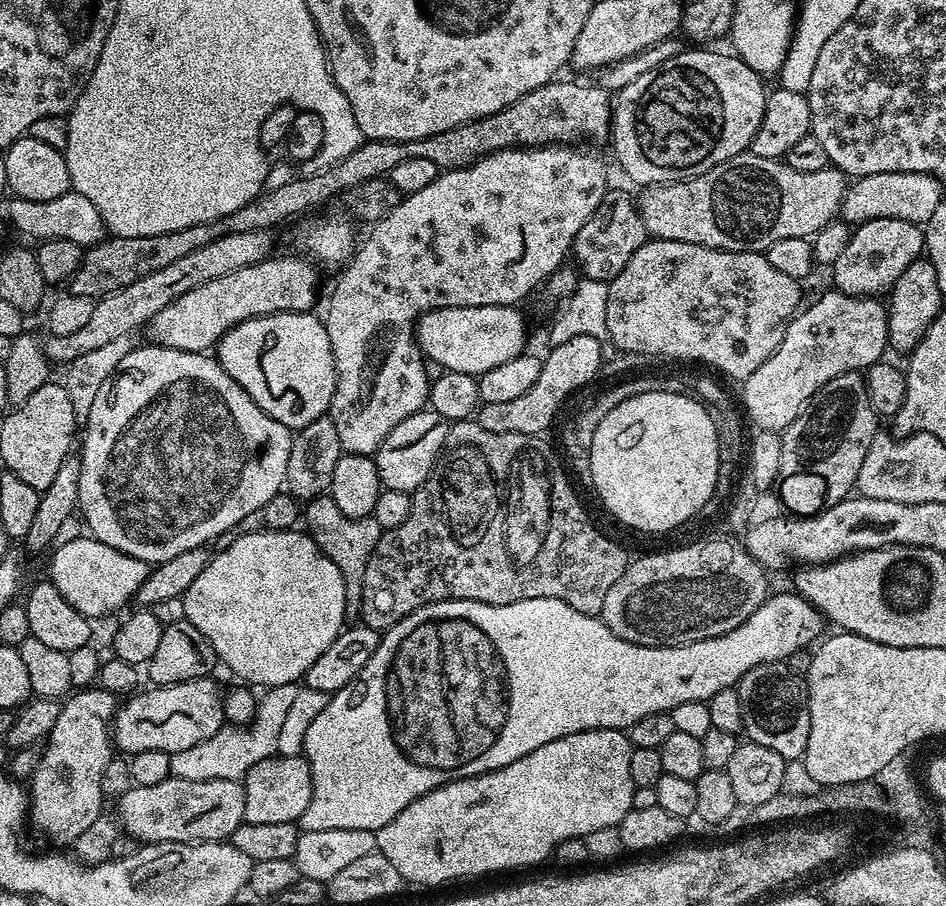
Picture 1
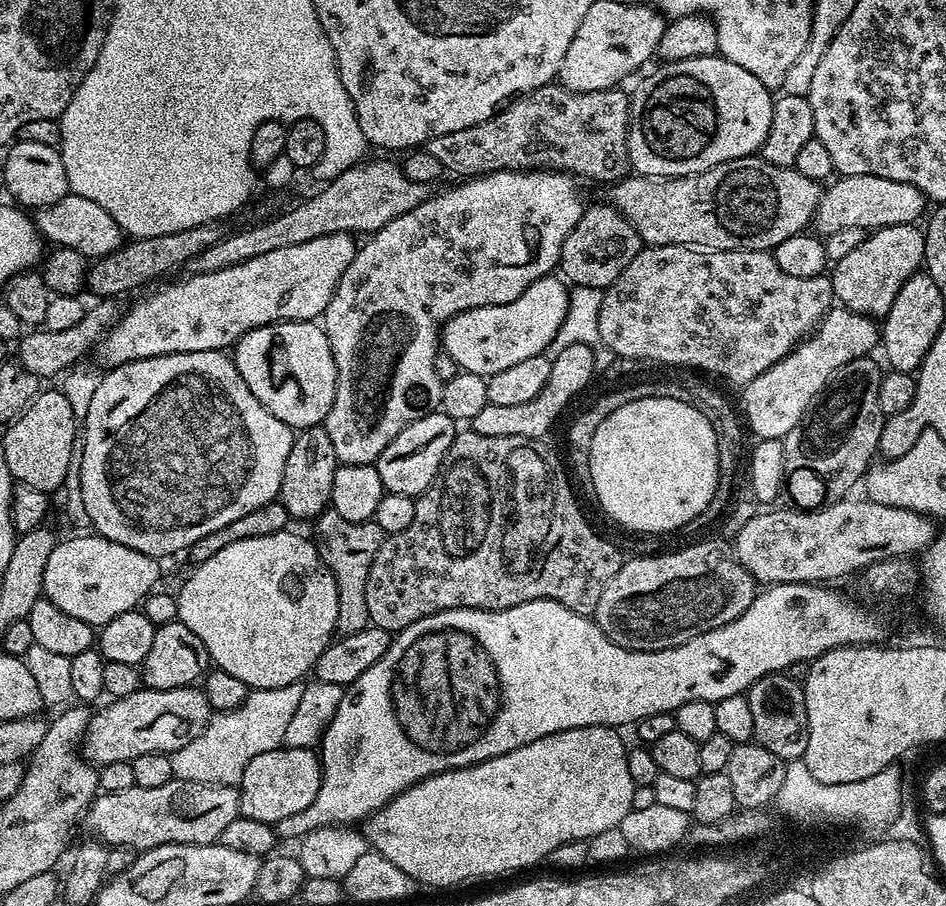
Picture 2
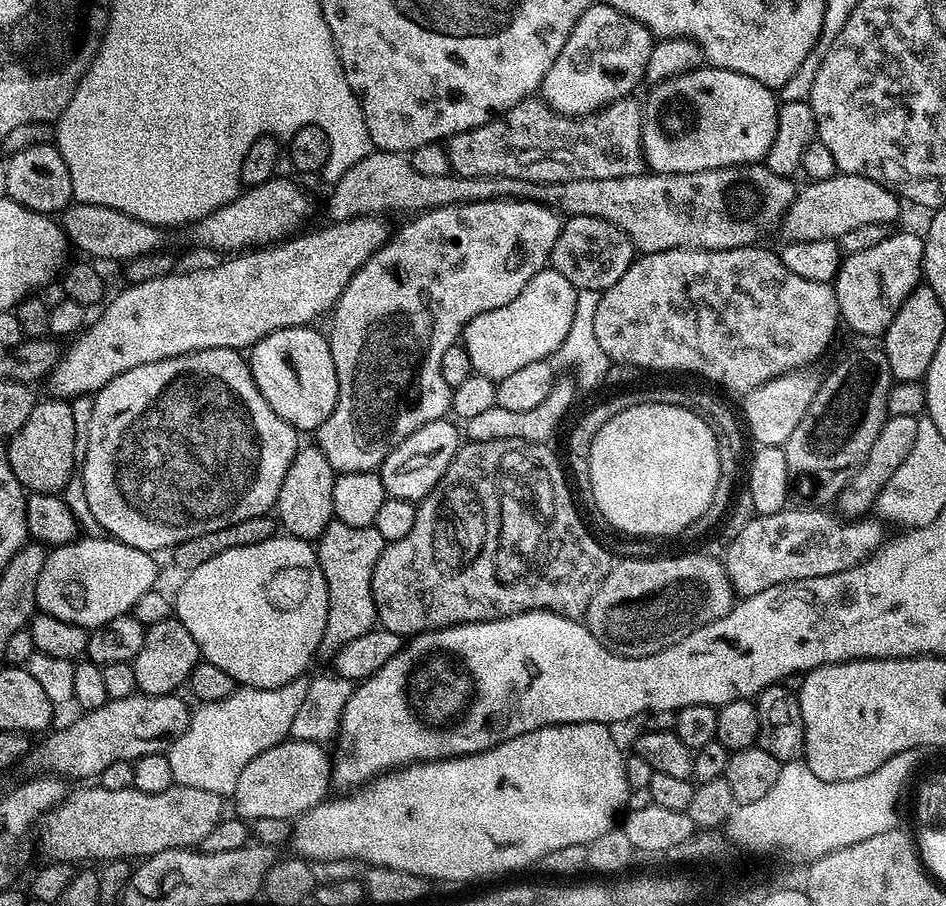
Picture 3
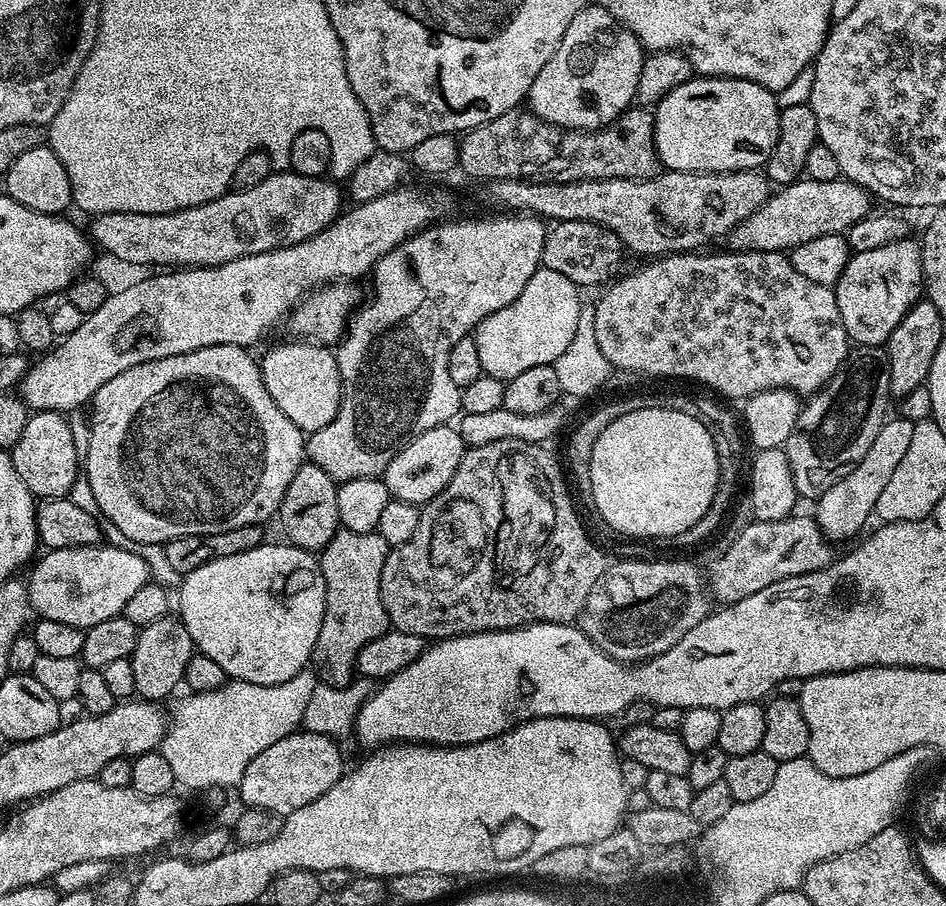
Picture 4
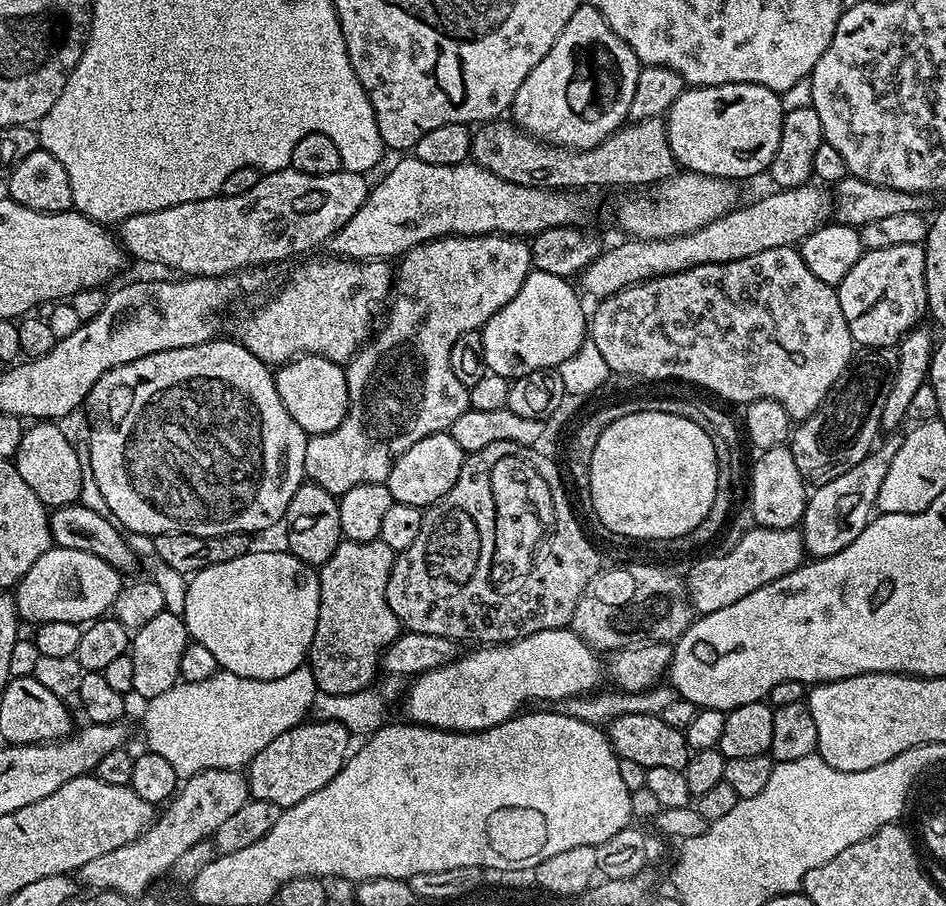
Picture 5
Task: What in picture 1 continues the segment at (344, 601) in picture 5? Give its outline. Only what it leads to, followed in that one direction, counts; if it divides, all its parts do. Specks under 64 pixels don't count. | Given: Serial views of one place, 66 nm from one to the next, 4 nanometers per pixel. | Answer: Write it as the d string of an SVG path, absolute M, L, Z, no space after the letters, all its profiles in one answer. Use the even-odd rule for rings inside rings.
M325 494L316 496L303 505L302 524L307 535L311 536L313 542L320 547L322 554L326 554L326 558L330 558L330 562L334 562L334 566L338 566L346 586L348 616L359 617L360 595L362 594L366 562L370 562L370 554L374 554L374 546L382 531L378 522L372 515L350 518L346 514L342 514L342 510L338 510L338 505L334 503L334 498Z

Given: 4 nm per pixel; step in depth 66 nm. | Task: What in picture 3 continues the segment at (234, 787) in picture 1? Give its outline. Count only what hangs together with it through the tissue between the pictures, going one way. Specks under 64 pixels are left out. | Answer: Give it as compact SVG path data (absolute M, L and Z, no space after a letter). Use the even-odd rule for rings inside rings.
M173 783L172 787L162 790L162 794L146 794L139 792L136 788L130 787L126 790L106 790L99 786L80 786L77 790L69 791L64 797L63 802L56 808L52 809L46 817L46 825L48 829L44 832L44 837L41 838L40 844L44 847L44 852L48 855L47 859L52 862L77 862L76 860L100 860L99 862L107 862L109 860L126 860L129 858L147 858L165 852L171 848L191 848L195 849L206 838L206 834L210 834L210 830L214 830L214 826L218 826L218 822L225 819L224 804L225 797L214 794L210 790L198 790L194 786L182 786L181 784Z

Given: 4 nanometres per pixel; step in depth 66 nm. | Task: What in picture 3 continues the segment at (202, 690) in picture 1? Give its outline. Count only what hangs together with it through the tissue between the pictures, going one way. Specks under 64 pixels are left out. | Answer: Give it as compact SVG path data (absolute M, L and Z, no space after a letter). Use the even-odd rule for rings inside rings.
M137 694L130 698L108 699L93 712L81 711L77 720L65 728L57 727L43 737L40 745L33 747L26 757L26 764L40 774L51 774L69 781L88 782L98 778L106 766L119 760L133 762L139 756L164 752L173 740L179 738L190 719L189 701L180 694L170 696L146 696Z

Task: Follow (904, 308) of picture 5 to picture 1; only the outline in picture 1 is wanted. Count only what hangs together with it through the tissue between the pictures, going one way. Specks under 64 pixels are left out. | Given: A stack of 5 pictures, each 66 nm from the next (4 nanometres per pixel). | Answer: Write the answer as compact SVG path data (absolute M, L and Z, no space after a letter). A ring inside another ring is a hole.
M874 218L867 220L865 224L858 224L852 228L852 236L846 242L846 248L842 254L830 266L835 291L845 292L848 296L871 296L873 298L883 297L891 293L894 282L902 278L906 266L910 262L921 259L924 252L924 230L923 227L914 222L902 222L902 218Z

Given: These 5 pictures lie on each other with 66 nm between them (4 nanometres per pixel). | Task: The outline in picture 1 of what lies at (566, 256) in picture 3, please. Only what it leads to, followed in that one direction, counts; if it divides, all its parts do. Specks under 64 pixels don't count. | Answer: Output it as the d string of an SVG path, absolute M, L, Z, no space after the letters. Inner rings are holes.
M609 190L604 193L598 210L586 218L586 226L578 230L570 256L573 261L576 259L575 267L587 279L607 282L622 274L626 262L634 258L634 250L638 250L638 246L642 246L647 239L649 234L640 217L637 201L633 197L631 200L624 192Z

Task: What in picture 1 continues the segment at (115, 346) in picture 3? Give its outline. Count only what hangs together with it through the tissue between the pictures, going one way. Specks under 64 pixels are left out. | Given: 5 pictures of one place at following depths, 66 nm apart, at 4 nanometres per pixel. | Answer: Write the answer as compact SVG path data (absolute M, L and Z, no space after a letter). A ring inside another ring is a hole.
M273 254L254 266L246 266L246 270L234 270L234 274L225 274L223 278L214 278L214 282L202 282L202 286L186 290L186 294L174 298L174 302L154 314L146 328L152 335L149 336L151 343L174 350L208 352L215 349L225 332L244 320L279 312L312 312L320 276L316 273L317 265L300 256Z

